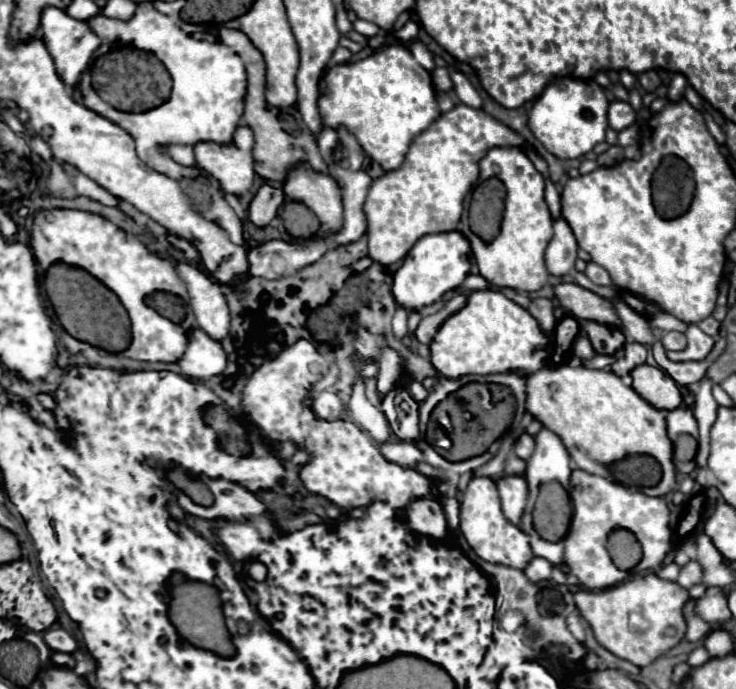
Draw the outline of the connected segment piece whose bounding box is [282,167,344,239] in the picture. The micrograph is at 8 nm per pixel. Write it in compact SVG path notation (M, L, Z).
M298 167L282 185L286 201L308 205L320 219L320 235L326 239L342 229L342 197L340 187L330 175L314 173L308 167Z

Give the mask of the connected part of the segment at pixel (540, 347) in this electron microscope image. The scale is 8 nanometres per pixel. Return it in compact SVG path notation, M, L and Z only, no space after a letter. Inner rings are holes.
M482 289L472 291L466 305L440 325L430 343L430 361L448 379L506 371L534 373L542 369L548 357L548 345L550 337L540 331L536 319L524 307L510 301L498 289Z

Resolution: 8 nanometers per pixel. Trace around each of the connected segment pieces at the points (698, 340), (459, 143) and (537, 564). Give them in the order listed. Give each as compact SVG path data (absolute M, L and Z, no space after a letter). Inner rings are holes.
M690 325L690 343L682 351L668 351L670 361L700 361L704 359L714 345L714 339L700 331L696 325Z
M460 103L454 111L442 113L412 141L404 165L372 183L364 205L370 257L380 265L392 265L404 259L420 237L456 231L464 197L480 177L480 159L492 147L522 147L524 143L518 131L482 109Z
M534 557L528 567L524 569L528 581L532 583L540 583L540 581L546 581L550 579L550 573L552 573L552 563L550 561L544 561L542 557Z

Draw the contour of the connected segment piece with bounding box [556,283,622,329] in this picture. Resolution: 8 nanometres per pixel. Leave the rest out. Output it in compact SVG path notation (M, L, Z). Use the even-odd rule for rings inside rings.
M560 283L556 287L556 297L564 307L568 307L566 313L574 315L576 319L596 321L602 325L612 325L612 327L622 329L622 321L614 309L614 305L608 299L604 299L580 285Z

